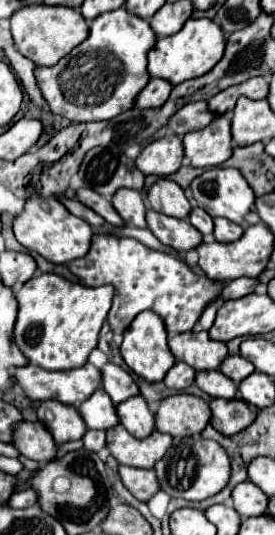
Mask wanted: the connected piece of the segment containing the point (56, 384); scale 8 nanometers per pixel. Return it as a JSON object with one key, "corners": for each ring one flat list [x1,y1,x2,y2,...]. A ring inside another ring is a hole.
{"corners":[[28,363,16,369,16,385,22,387,30,399,56,399,66,405,80,405,102,385,102,373,90,363,58,373]]}

